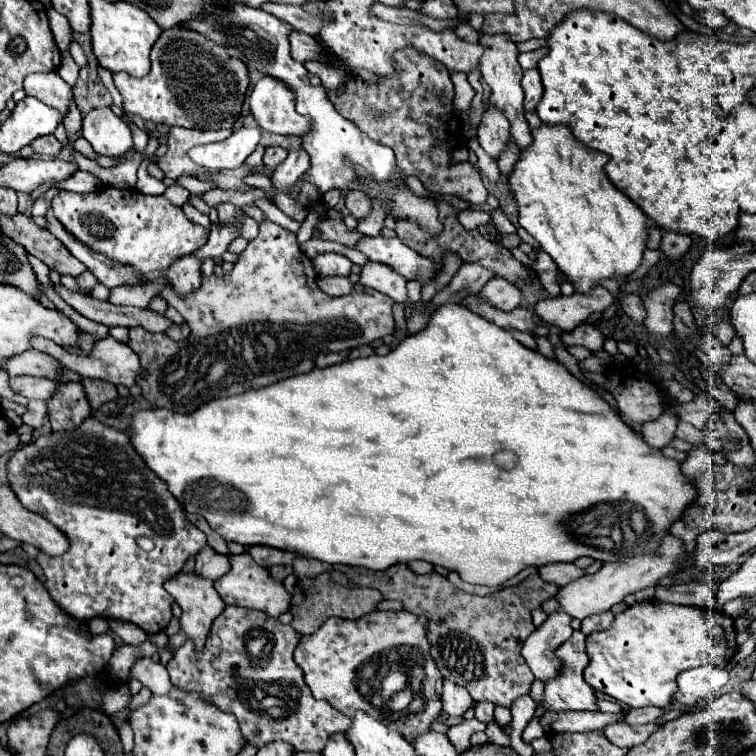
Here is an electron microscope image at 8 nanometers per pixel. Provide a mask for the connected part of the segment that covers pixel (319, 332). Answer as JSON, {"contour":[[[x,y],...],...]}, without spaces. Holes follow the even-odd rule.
{"contour":[[[264,220],[258,224],[258,236],[240,252],[232,272],[206,276],[200,288],[188,296],[174,292],[166,284],[158,296],[184,314],[192,332],[186,344],[186,340],[174,342],[166,334],[130,328],[130,336],[146,340],[146,350],[132,338],[128,342],[140,356],[140,366],[146,374],[144,380],[138,380],[140,388],[146,386],[142,396],[154,408],[190,414],[214,398],[242,394],[250,388],[264,388],[278,380],[306,374],[314,368],[320,352],[346,352],[394,334],[392,300],[388,296],[358,282],[350,294],[334,298],[318,288],[316,278],[318,274],[306,256],[302,270],[302,250],[296,234]],[[160,350],[172,352],[162,356]]]}

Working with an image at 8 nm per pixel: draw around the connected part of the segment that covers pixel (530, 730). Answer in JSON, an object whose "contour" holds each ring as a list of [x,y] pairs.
{"contour":[[[533,717],[532,720],[528,723],[525,730],[522,733],[522,739],[527,744],[530,744],[533,739],[542,737],[545,735],[545,732],[539,722],[539,719]]]}

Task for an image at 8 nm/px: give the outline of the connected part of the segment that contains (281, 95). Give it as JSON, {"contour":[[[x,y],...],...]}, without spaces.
{"contour":[[[264,76],[250,94],[250,112],[262,130],[282,136],[304,136],[312,122],[296,112],[294,92],[278,78]]]}

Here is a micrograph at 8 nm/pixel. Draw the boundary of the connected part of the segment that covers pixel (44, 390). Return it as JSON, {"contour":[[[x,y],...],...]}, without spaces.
{"contour":[[[14,376],[10,378],[10,388],[16,394],[26,396],[28,400],[48,400],[56,390],[58,382],[50,382],[48,378],[36,376]]]}

